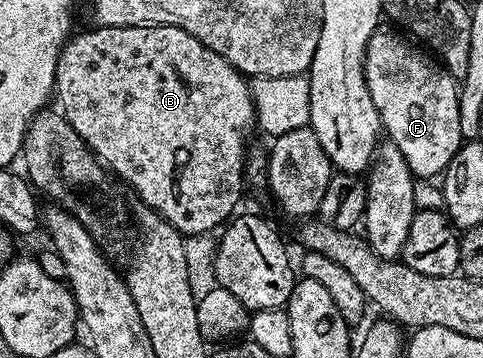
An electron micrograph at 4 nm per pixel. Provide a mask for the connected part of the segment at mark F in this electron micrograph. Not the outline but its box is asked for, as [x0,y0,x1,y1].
[364,23,464,180]

